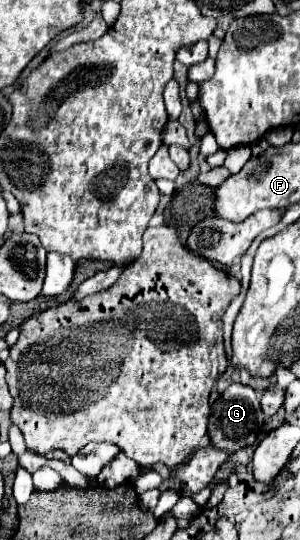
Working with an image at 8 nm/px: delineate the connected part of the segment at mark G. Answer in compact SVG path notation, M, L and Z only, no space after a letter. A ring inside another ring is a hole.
M231 383L221 399L215 401L209 417L209 439L219 449L227 449L231 453L249 447L255 443L259 431L263 427L263 413L257 399L257 393L251 387L245 387L241 383Z

